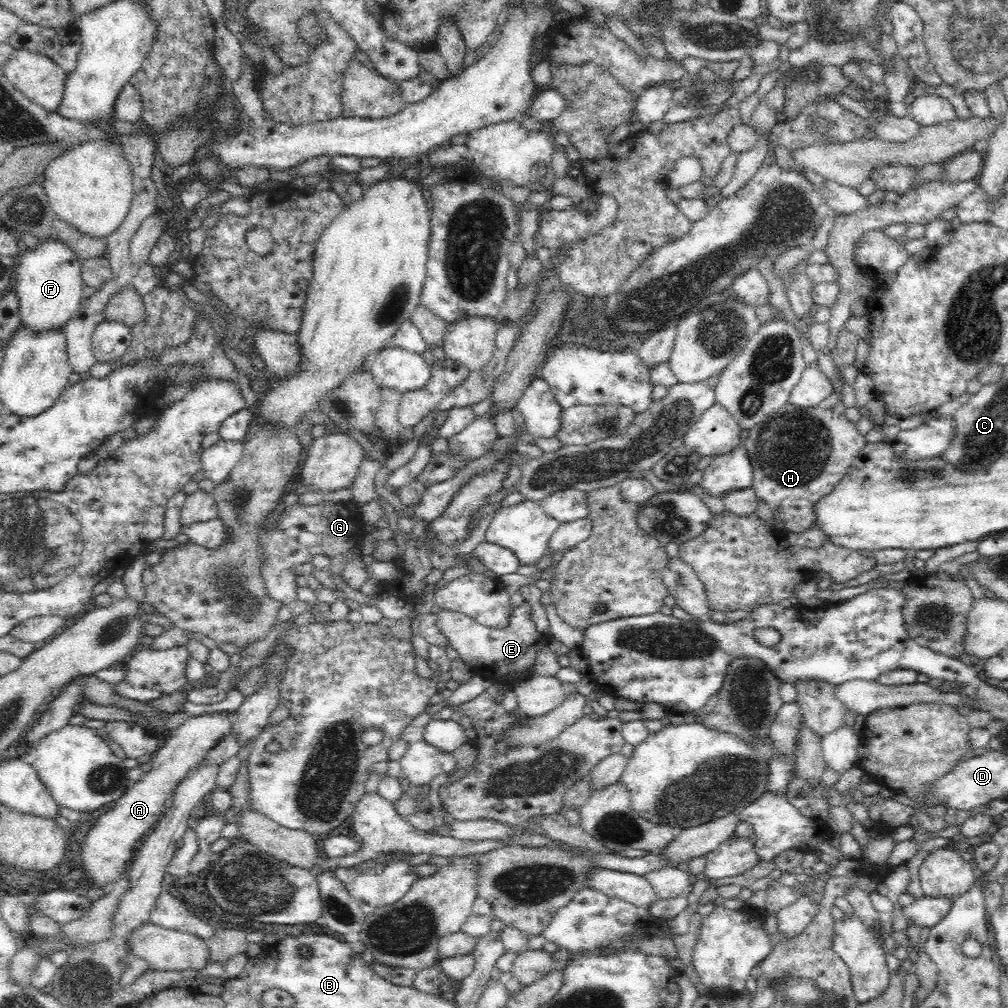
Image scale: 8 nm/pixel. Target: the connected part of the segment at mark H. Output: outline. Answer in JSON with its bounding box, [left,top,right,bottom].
[741,400,867,533]

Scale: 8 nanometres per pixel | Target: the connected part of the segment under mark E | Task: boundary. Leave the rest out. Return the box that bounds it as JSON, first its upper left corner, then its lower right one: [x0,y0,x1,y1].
[437,601,538,682]

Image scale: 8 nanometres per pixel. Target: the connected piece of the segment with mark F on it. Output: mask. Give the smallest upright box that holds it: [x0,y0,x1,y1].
[14,236,85,331]

